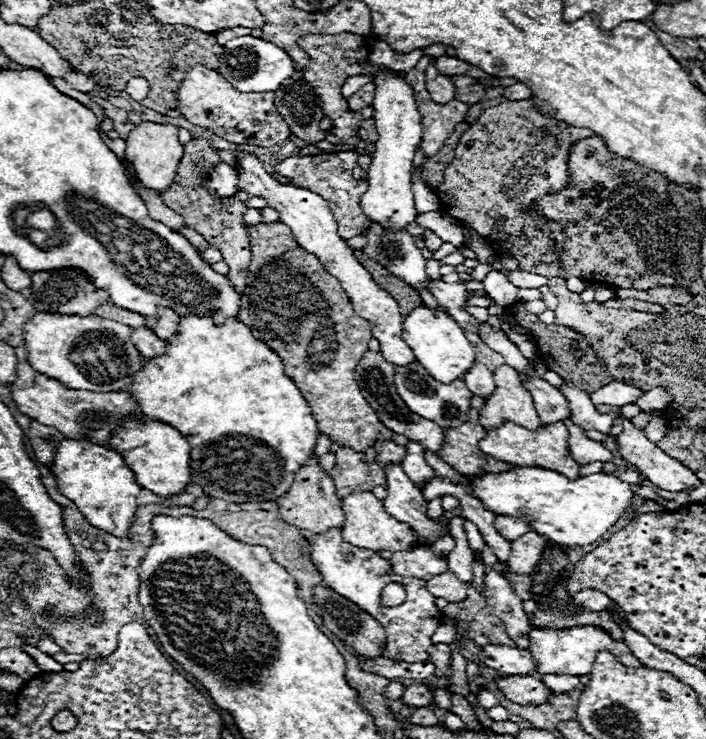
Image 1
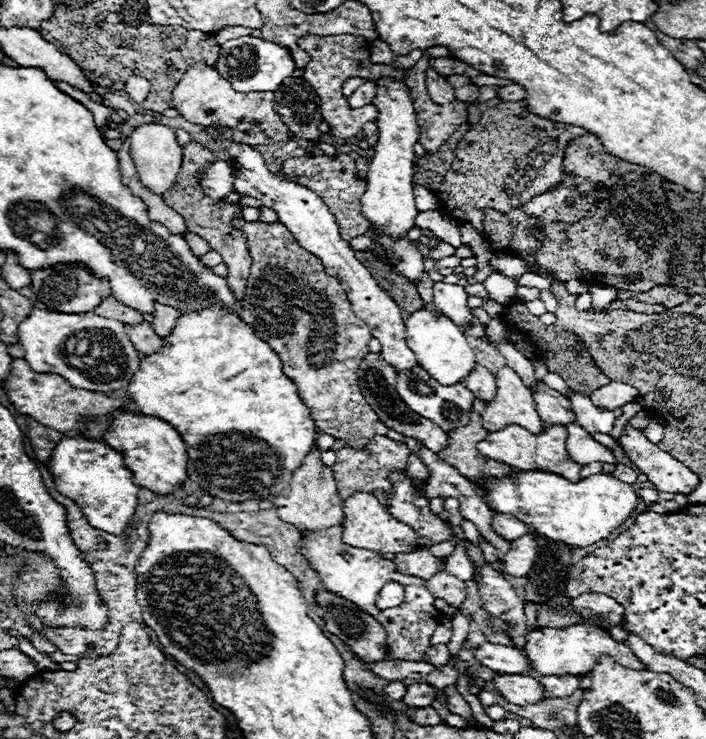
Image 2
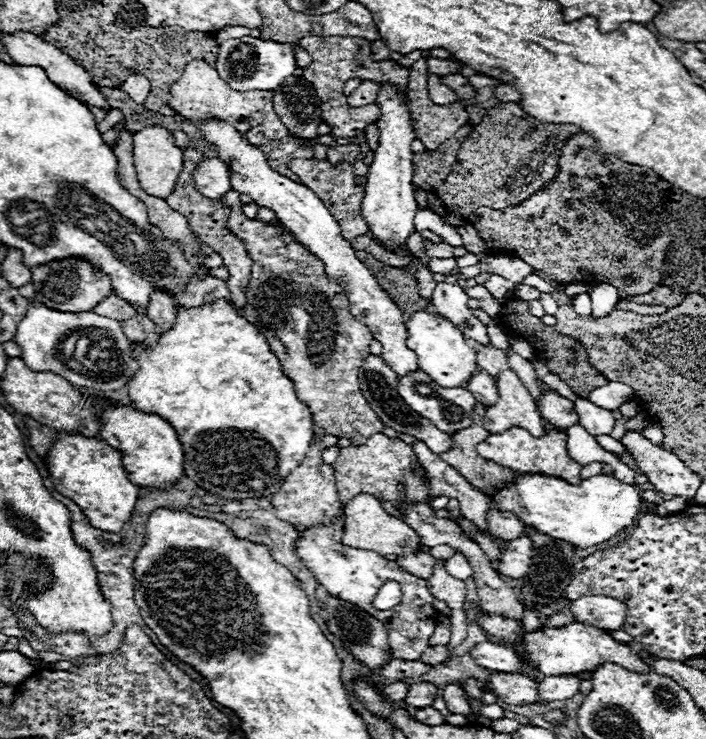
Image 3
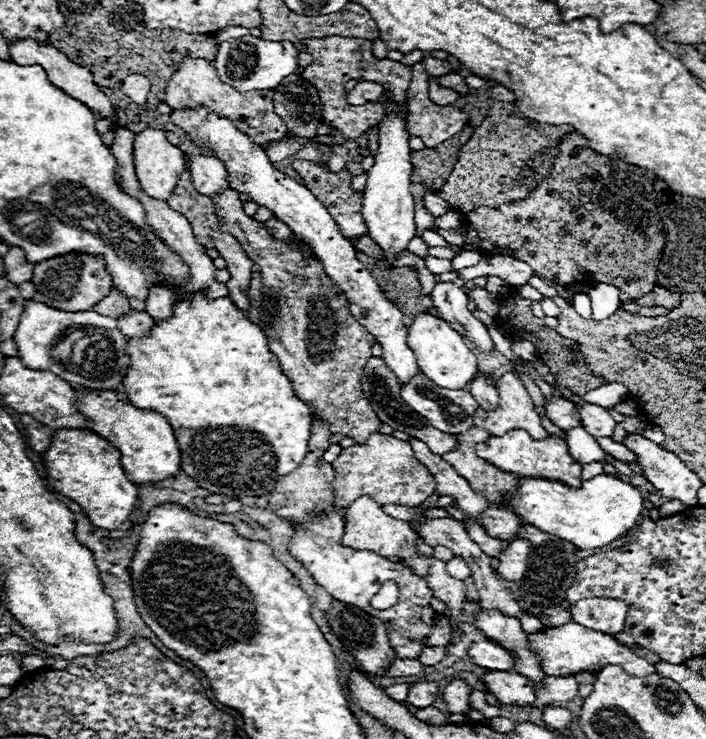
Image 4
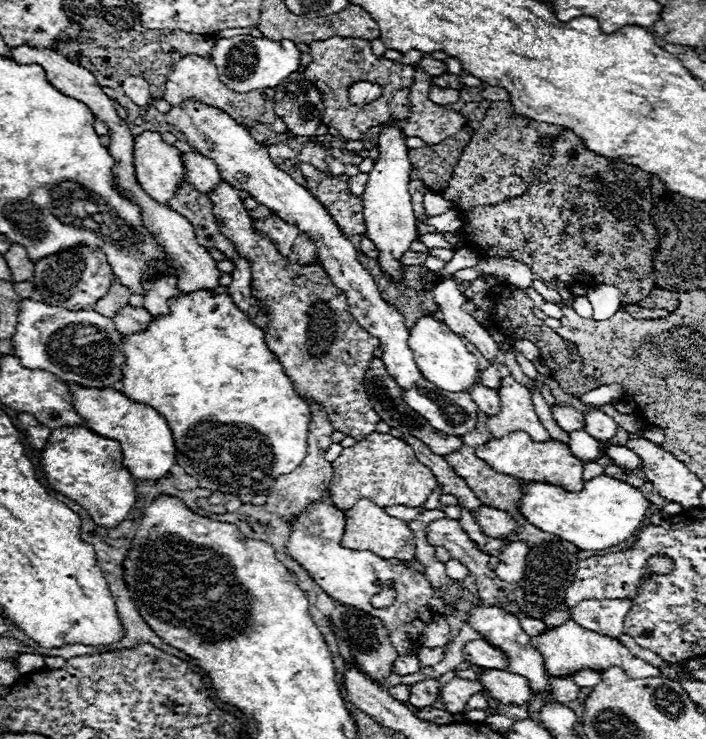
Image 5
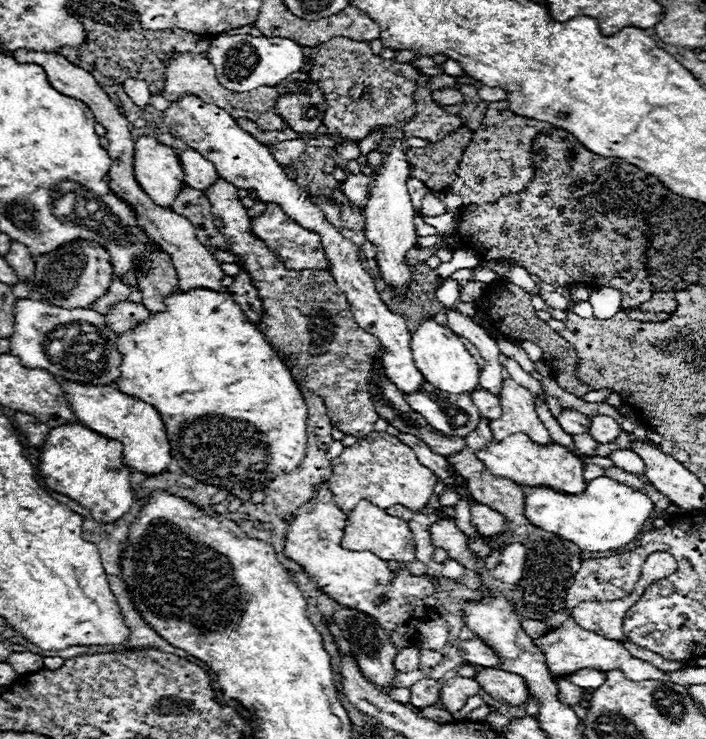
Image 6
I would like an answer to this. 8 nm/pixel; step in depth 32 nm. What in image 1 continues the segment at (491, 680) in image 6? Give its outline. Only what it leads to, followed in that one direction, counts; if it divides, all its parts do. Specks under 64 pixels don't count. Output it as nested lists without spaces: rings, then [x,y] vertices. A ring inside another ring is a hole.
[[[506,676],[500,678],[498,688],[504,692],[504,696],[516,704],[546,704],[552,692],[546,688],[544,682],[532,678],[532,676]]]

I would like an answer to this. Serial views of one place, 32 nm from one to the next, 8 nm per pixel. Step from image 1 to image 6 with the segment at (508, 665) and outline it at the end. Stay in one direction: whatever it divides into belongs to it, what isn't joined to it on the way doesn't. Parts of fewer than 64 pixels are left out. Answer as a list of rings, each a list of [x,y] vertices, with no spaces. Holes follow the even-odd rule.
[[[466,640],[460,644],[460,654],[468,664],[482,666],[482,668],[500,668],[500,656],[482,640]]]

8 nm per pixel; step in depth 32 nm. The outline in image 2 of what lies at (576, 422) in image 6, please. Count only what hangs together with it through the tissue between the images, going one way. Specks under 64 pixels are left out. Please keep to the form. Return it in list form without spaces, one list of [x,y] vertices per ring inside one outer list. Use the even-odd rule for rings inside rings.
[[[536,380],[534,386],[534,404],[544,424],[568,424],[574,422],[574,412],[570,410],[570,400],[558,390],[550,388],[542,380]]]

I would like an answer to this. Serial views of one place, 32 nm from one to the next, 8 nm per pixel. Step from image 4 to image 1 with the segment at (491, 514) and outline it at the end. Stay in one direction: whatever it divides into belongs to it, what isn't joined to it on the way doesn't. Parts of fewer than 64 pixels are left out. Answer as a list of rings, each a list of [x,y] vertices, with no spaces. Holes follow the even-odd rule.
[[[496,516],[496,528],[510,542],[512,540],[518,540],[526,532],[530,532],[530,526],[526,522],[522,522],[518,518],[512,518],[512,516]]]

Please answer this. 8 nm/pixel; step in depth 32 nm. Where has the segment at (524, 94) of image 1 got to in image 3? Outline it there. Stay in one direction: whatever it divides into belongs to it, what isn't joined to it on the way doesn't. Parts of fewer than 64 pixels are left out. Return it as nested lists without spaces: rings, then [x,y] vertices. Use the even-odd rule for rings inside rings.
[[[498,86],[494,90],[494,96],[500,100],[500,102],[518,102],[520,100],[520,94],[514,86]]]

